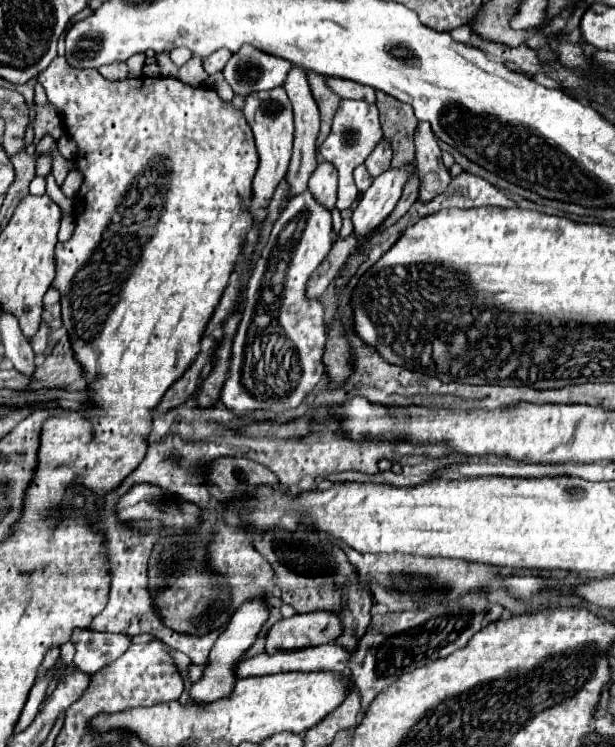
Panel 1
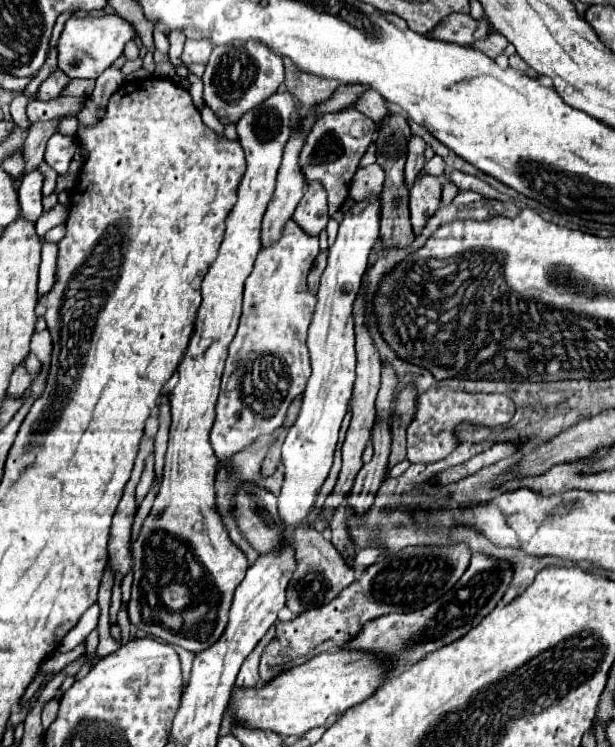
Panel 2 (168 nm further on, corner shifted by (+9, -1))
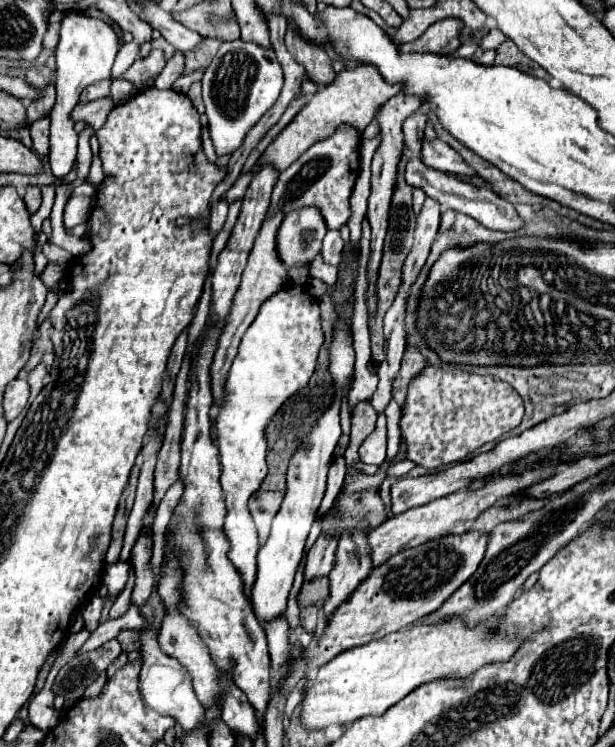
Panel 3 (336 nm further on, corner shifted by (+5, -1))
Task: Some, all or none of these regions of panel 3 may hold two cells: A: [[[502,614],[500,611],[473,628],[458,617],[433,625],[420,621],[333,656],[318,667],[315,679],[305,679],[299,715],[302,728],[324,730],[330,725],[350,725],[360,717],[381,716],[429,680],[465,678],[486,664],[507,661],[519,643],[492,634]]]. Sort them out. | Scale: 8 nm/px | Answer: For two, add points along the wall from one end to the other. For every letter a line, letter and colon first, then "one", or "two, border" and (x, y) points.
A: one

